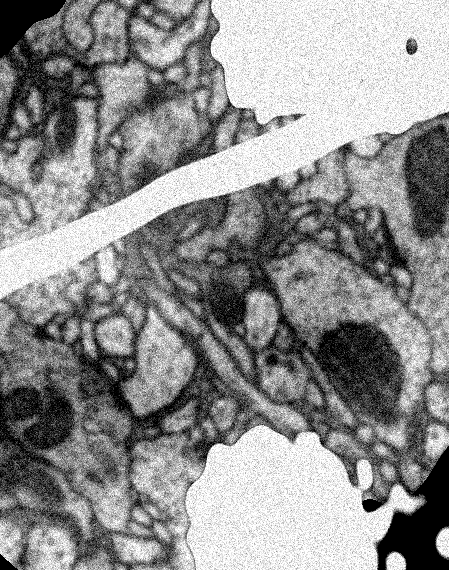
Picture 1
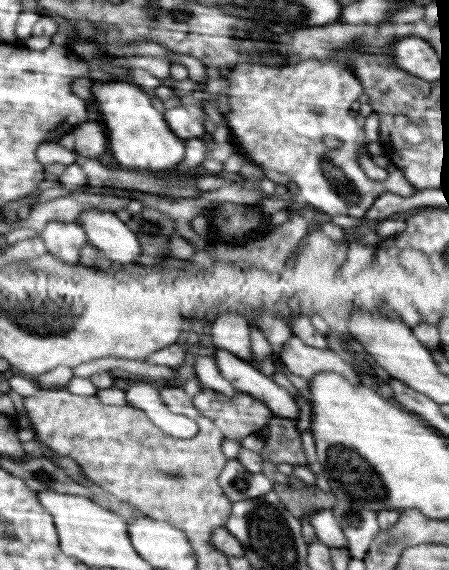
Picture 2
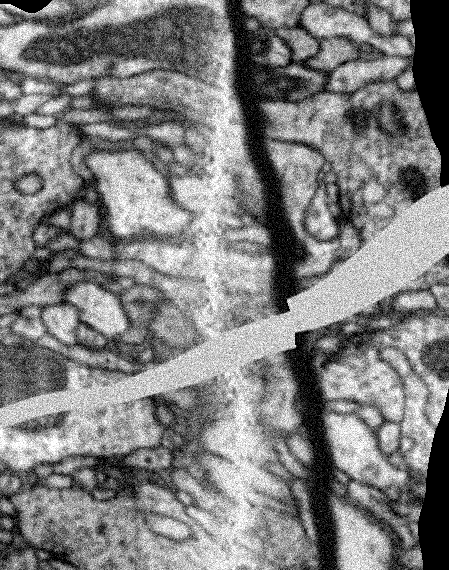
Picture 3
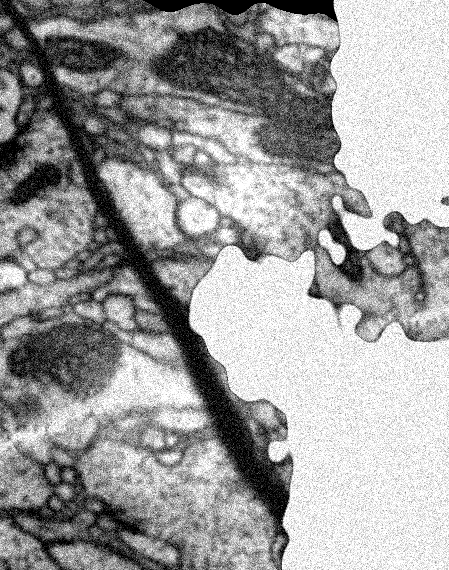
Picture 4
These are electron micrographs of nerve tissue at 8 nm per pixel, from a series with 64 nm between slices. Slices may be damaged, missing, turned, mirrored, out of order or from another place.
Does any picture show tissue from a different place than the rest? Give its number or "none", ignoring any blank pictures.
none

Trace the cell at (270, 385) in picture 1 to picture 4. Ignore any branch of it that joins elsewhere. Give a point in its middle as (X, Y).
(119, 309)

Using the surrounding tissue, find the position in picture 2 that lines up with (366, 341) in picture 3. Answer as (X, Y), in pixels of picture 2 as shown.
(388, 243)

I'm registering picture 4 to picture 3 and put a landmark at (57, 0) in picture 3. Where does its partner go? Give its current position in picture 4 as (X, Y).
(79, 4)

